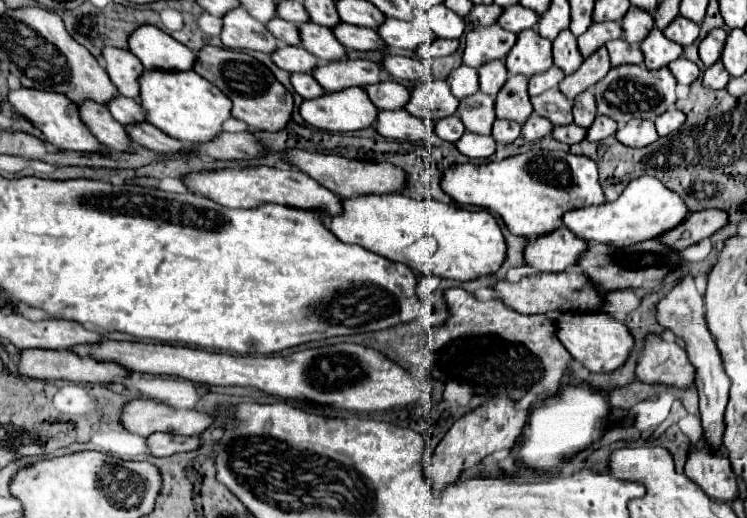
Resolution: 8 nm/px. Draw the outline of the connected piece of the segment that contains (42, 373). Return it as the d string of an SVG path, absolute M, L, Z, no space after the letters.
M41 348L21 350L17 370L21 376L27 376L27 378L67 380L67 382L75 382L75 384L85 384L85 382L103 382L105 384L115 378L127 376L127 370L113 362L95 362L91 358L79 358L77 354L73 354L69 350L41 350Z

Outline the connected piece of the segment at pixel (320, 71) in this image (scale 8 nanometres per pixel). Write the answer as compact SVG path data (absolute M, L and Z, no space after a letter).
M341 58L333 60L327 64L317 64L313 68L313 78L329 92L349 88L349 86L365 86L365 84L375 84L379 82L381 68L371 62L371 60L351 60L351 58Z

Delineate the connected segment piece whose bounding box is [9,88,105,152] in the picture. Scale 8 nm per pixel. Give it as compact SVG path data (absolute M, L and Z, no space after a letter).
M17 88L17 90L9 90L9 104L17 114L25 116L33 126L37 126L43 132L45 140L59 150L77 150L77 152L105 150L101 142L97 142L91 136L91 132L81 124L77 104L73 104L73 116L71 116L71 100L65 98L63 94L33 90L33 88Z

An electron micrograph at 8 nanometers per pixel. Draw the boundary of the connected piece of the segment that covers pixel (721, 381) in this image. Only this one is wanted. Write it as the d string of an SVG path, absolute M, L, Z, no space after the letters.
M683 276L659 302L657 302L657 322L681 338L685 342L685 350L689 356L689 362L695 366L695 386L699 390L699 410L701 410L701 422L705 430L705 438L713 448L721 448L721 436L723 436L723 412L729 396L729 378L723 372L721 356L717 350L717 344L707 328L705 320L705 304L703 296L697 292L697 286L693 282L693 276Z

